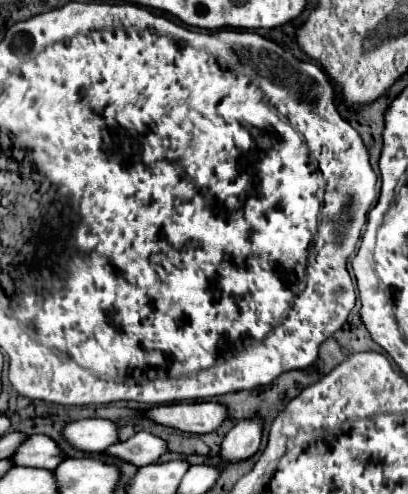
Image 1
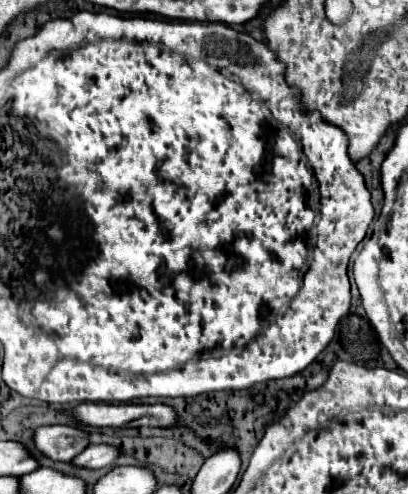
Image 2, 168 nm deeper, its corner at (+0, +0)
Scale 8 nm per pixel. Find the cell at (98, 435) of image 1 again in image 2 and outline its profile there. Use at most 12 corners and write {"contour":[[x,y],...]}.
{"contour":[[42,426],[36,448],[52,460],[70,462],[86,446],[78,426]]}

